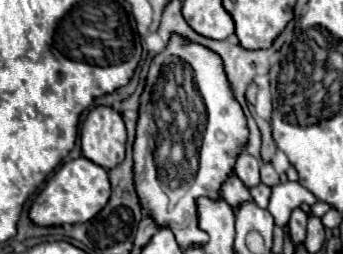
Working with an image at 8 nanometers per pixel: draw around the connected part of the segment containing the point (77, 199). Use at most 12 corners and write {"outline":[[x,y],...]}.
{"outline":[[76,158],[32,202],[36,226],[82,224],[108,202],[108,172]]}

